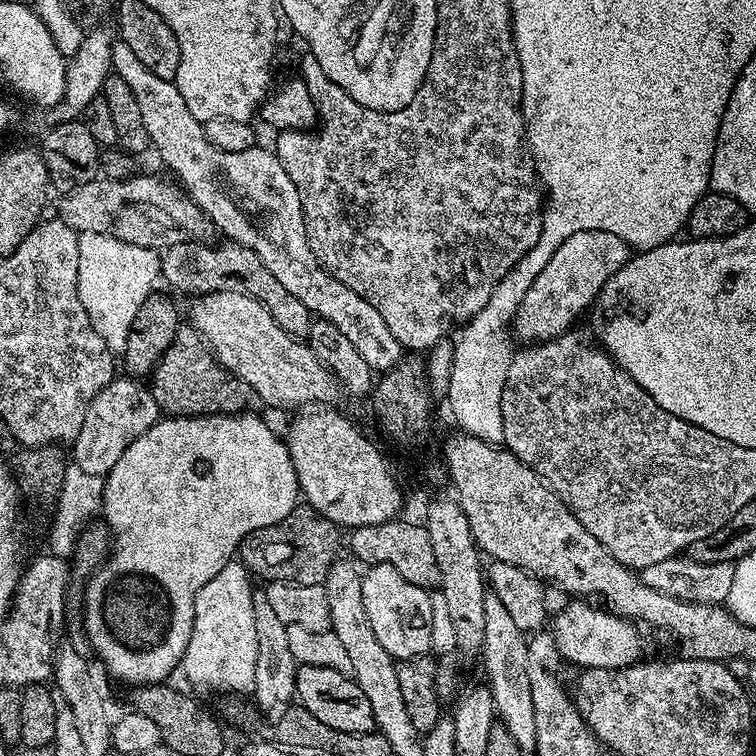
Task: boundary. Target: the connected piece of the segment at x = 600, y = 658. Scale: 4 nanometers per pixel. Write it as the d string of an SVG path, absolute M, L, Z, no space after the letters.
M576 598L568 603L572 604L566 605L550 620L550 631L556 640L556 648L565 661L580 664L581 669L625 668L627 664L635 664L641 659L641 629L633 621L609 612L607 607L597 606L584 598Z

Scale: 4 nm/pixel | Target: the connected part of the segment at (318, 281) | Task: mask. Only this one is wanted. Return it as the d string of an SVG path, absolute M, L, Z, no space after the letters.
M119 42L114 44L112 67L115 75L126 78L130 90L134 90L138 107L142 109L142 122L146 122L146 130L152 139L151 147L156 148L158 154L162 154L165 169L169 173L173 172L171 175L179 181L188 197L209 216L213 225L219 231L221 228L231 243L254 250L262 266L266 266L266 270L270 270L270 274L274 274L274 278L278 278L278 282L282 282L282 286L286 286L286 290L290 290L290 294L294 294L294 298L298 298L298 302L302 302L302 306L306 306L309 312L338 326L338 330L342 330L346 339L358 349L358 354L362 354L366 366L370 366L373 373L383 374L399 362L402 355L400 343L398 338L394 338L394 334L390 334L390 326L382 322L382 314L378 314L378 310L374 310L374 306L370 306L366 298L354 294L350 286L338 282L338 278L330 275L313 254L304 233L304 211L298 198L298 186L290 182L290 174L286 174L286 166L282 166L275 151L268 149L267 152L263 146L241 152L218 150L218 146L214 146L206 138L202 121L194 118L186 102L182 102L182 94L175 83L166 78L158 78L158 74L150 74L150 70L146 70L146 66L142 66L142 62L134 58L130 46Z

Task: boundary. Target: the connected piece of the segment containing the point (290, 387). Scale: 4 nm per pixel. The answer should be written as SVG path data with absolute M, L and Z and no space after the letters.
M227 288L221 292L207 292L205 296L197 296L191 301L192 304L186 308L186 316L190 319L191 327L197 328L204 336L209 348L216 356L219 362L226 370L230 370L242 382L250 382L250 386L256 392L261 401L265 400L272 408L292 408L291 410L300 410L305 406L328 406L333 403L338 385L332 371L317 358L312 349L308 347L303 339L292 336L252 296L246 295L242 290L236 288Z

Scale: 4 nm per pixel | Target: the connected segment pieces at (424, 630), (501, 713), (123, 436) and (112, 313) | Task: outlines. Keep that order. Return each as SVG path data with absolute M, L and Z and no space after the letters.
M373 564L362 576L362 602L366 605L366 618L378 637L378 642L397 661L423 656L432 647L430 622L432 598L425 589L406 582L398 570L389 564Z
M491 594L485 595L486 602L486 638L482 661L488 671L492 697L496 703L499 723L510 730L510 736L525 754L535 753L536 727L534 726L534 702L530 699L530 678L528 674L528 640L514 618L506 611L506 606L498 602Z
M113 378L90 402L90 410L86 410L86 422L82 422L82 430L78 430L78 438L74 441L76 456L74 463L88 474L107 476L108 471L126 454L126 446L138 438L138 434L146 434L150 426L161 419L162 413L158 402L154 402L151 387L144 388L136 378Z
M85 232L80 236L78 296L82 298L82 306L86 306L86 314L90 314L94 330L102 334L102 342L106 342L114 354L123 353L138 309L148 296L157 291L162 276L160 257L161 253L155 248L134 246L106 234Z

